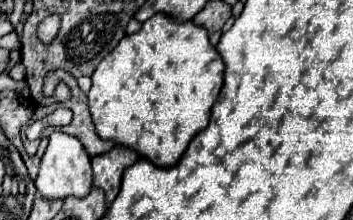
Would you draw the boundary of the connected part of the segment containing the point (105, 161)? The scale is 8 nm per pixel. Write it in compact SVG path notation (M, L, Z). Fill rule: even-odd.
M113 146L109 152L93 158L93 186L105 190L107 204L111 204L119 192L125 166L135 164L137 152L125 146Z

